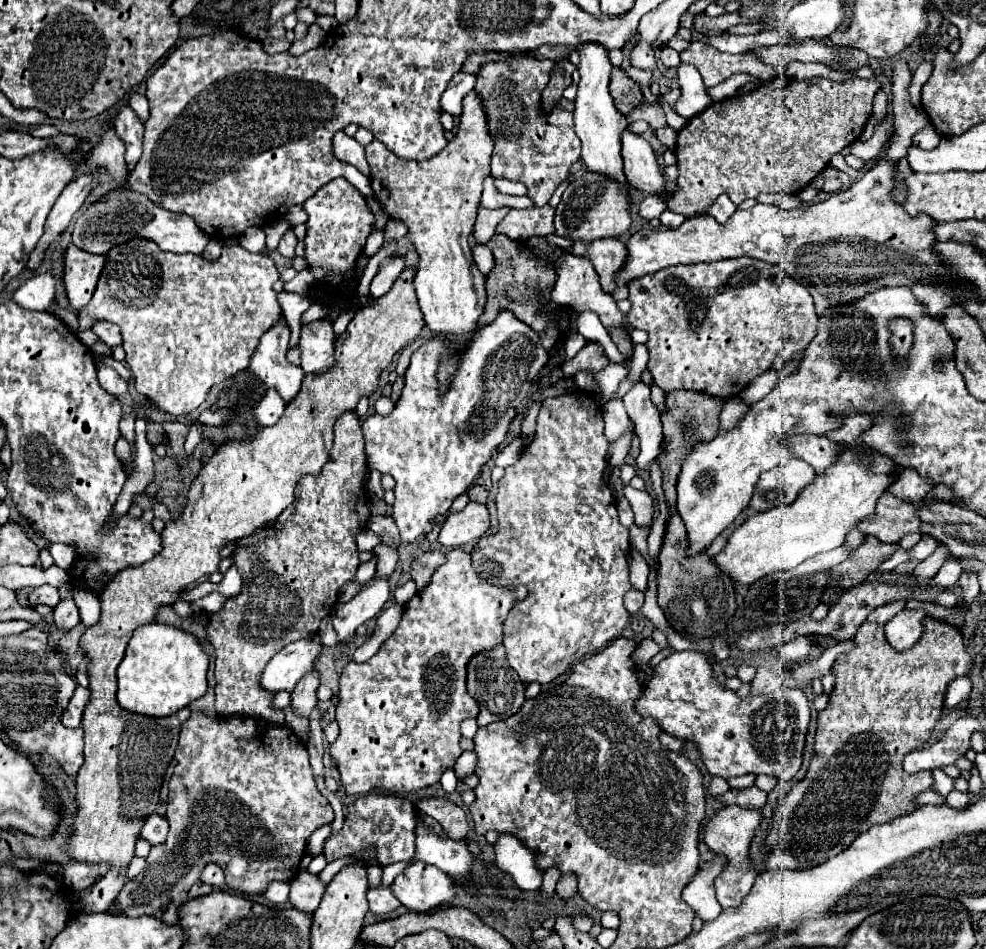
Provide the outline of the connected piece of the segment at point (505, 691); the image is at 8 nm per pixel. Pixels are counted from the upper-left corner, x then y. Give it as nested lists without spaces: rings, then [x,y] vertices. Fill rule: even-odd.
[[[496,645],[494,649],[488,649],[486,653],[474,655],[468,661],[468,669],[466,671],[468,671],[468,677],[466,677],[468,693],[480,705],[478,725],[488,725],[488,723],[494,723],[494,721],[510,717],[526,701],[526,697],[524,697],[524,683],[520,681],[518,673],[508,665],[508,659],[506,659],[506,653],[504,653],[502,645]]]

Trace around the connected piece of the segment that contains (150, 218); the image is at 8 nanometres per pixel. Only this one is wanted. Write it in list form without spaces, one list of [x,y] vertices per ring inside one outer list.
[[[126,189],[124,193],[116,193],[102,203],[90,205],[82,213],[82,217],[78,217],[74,221],[72,243],[84,251],[102,255],[112,245],[124,243],[130,237],[150,239],[150,241],[158,243],[160,249],[164,249],[164,251],[196,253],[196,255],[200,255],[210,243],[210,237],[206,237],[206,233],[202,233],[202,229],[198,229],[198,225],[194,225],[194,219],[190,219],[186,215],[170,213],[170,211],[154,205],[148,197],[134,193],[132,189]]]

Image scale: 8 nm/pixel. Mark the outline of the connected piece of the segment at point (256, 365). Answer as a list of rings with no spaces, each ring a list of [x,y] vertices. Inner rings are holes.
[[[286,321],[270,327],[250,357],[248,375],[258,379],[266,389],[276,389],[288,403],[292,401],[302,385],[304,371],[286,361],[290,341],[290,325]]]

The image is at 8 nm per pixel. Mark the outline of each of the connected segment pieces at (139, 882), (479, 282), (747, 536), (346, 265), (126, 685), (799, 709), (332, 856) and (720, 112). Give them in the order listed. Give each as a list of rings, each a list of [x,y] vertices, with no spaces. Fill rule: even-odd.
[[[192,713],[190,719],[182,725],[182,733],[180,733],[180,739],[178,739],[178,747],[176,747],[176,753],[174,753],[178,765],[174,769],[174,775],[170,779],[170,793],[168,793],[168,811],[166,811],[166,819],[170,823],[170,833],[168,833],[168,839],[166,843],[162,845],[156,845],[152,847],[150,855],[146,857],[146,867],[144,871],[126,881],[122,891],[118,893],[116,897],[116,903],[114,905],[120,905],[120,915],[130,915],[134,917],[134,911],[142,911],[142,915],[150,915],[150,917],[158,917],[162,923],[166,925],[176,925],[178,923],[178,907],[182,903],[186,903],[186,895],[190,891],[190,887],[194,883],[200,881],[200,873],[202,869],[208,865],[208,863],[220,863],[222,869],[226,871],[226,883],[228,887],[232,887],[234,891],[240,889],[240,893],[244,895],[254,895],[254,893],[262,893],[266,889],[266,885],[274,879],[280,879],[280,881],[290,881],[296,877],[298,873],[298,865],[302,861],[302,857],[306,855],[306,841],[310,837],[310,833],[314,829],[318,829],[320,825],[324,823],[330,823],[334,819],[334,811],[330,807],[330,803],[326,801],[326,797],[316,789],[316,783],[314,783],[314,775],[312,775],[312,767],[310,767],[310,761],[308,761],[308,751],[306,751],[306,745],[294,735],[292,729],[284,727],[284,725],[272,725],[272,723],[266,723],[266,721],[258,721],[258,719],[250,719],[250,717],[242,717],[242,715],[234,715],[234,717],[224,717],[224,719],[210,719],[202,713]],[[232,857],[244,857],[248,861],[248,871],[242,875],[242,877],[234,877],[230,875],[230,871],[226,869],[228,861]]]
[[[474,91],[466,95],[462,101],[458,133],[454,135],[452,141],[448,141],[448,145],[438,155],[426,161],[406,161],[390,153],[386,145],[382,145],[382,141],[378,139],[374,139],[366,147],[366,161],[370,165],[374,197],[378,199],[380,209],[390,219],[400,221],[408,227],[408,237],[412,239],[418,251],[414,287],[416,287],[418,305],[422,309],[424,321],[430,327],[430,331],[444,335],[446,341],[454,343],[456,347],[474,335],[476,321],[486,305],[486,291],[484,291],[486,275],[474,267],[468,235],[472,233],[472,227],[476,221],[476,209],[480,205],[480,195],[482,195],[482,181],[490,173],[490,155],[492,155],[492,139],[488,135],[484,109]]]
[[[864,413],[846,415],[842,427],[828,433],[826,437],[838,441],[840,445],[846,445],[848,451],[842,453],[842,457],[824,475],[816,475],[814,483],[808,485],[792,505],[770,509],[766,513],[756,513],[748,517],[740,527],[736,527],[728,539],[726,549],[714,557],[718,567],[726,571],[732,579],[750,585],[764,575],[794,569],[800,561],[806,561],[816,553],[840,547],[846,533],[858,521],[874,513],[876,499],[888,489],[894,469],[900,469],[900,465],[896,465],[892,459],[868,449],[860,441],[860,435],[870,425],[872,417]],[[854,451],[872,453],[872,465],[858,463]]]
[[[338,177],[328,185],[324,185],[322,189],[318,189],[318,193],[310,197],[310,201],[306,201],[302,207],[308,215],[306,221],[308,233],[304,243],[306,243],[306,259],[312,265],[310,269],[314,271],[316,277],[314,283],[326,283],[324,275],[330,271],[346,275],[346,281],[340,287],[330,287],[330,299],[326,301],[326,305],[334,305],[342,297],[354,299],[356,295],[356,283],[352,281],[354,263],[366,245],[366,237],[370,235],[374,223],[374,215],[368,211],[364,197],[360,195],[358,189],[354,189],[350,181]]]
[[[148,623],[134,631],[126,655],[118,665],[118,705],[130,713],[140,713],[148,717],[168,717],[178,709],[188,707],[194,699],[206,693],[206,671],[208,671],[208,655],[198,645],[196,637],[184,633],[172,625]]]
[[[672,649],[672,653],[654,667],[652,679],[634,703],[636,711],[642,717],[654,719],[664,733],[694,743],[710,775],[730,779],[746,773],[766,773],[774,775],[780,781],[790,781],[802,765],[804,737],[810,721],[810,705],[804,691],[798,687],[784,689],[784,697],[778,693],[740,697],[736,691],[726,689],[720,683],[720,679],[712,671],[712,661],[704,653]]]
[[[366,795],[356,799],[346,809],[344,827],[324,841],[324,855],[332,863],[342,855],[358,855],[376,847],[378,863],[390,865],[396,861],[410,861],[414,857],[414,827],[418,811],[414,805],[396,795]]]
[[[784,76],[754,93],[736,93],[712,103],[678,133],[674,149],[680,173],[678,191],[668,199],[668,209],[684,217],[700,217],[708,215],[710,205],[722,193],[740,205],[760,193],[790,195],[804,189],[828,167],[832,153],[860,139],[878,89],[880,79],[834,83],[820,77],[796,81]]]

